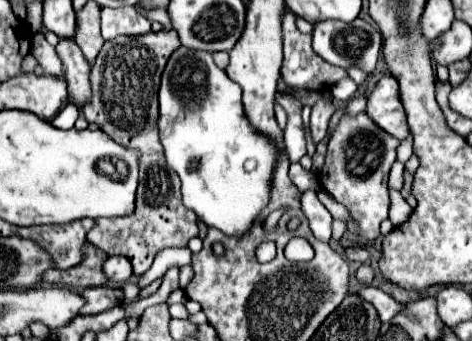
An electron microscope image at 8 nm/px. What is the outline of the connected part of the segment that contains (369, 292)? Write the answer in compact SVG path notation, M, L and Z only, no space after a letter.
M364 285L364 287L360 287L358 295L376 307L376 311L378 311L378 315L380 315L380 321L390 321L390 319L392 319L396 313L400 313L400 309L402 309L400 303L396 303L388 293L384 293L384 291L378 289L378 287Z

